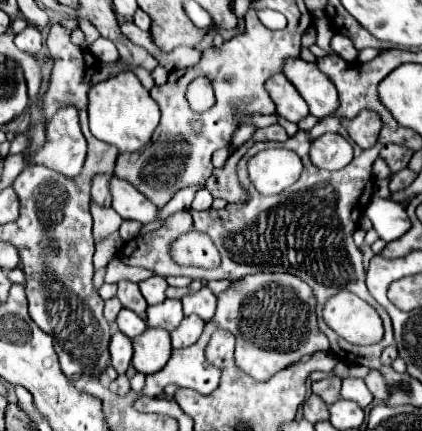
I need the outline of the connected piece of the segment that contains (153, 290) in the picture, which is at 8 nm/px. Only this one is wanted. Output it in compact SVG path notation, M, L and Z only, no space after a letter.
M149 277L149 279L145 279L145 281L141 281L139 283L139 289L141 289L141 293L143 293L143 297L145 297L145 301L149 303L149 305L157 305L157 303L163 303L167 297L165 297L165 289L167 289L169 285L167 285L167 281L163 279L163 277Z

